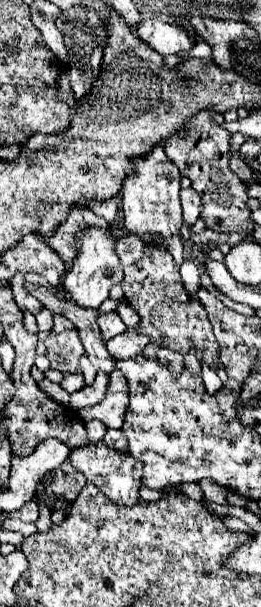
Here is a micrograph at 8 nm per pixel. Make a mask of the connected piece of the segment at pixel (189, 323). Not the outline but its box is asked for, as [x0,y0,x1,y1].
[107,235,219,367]

